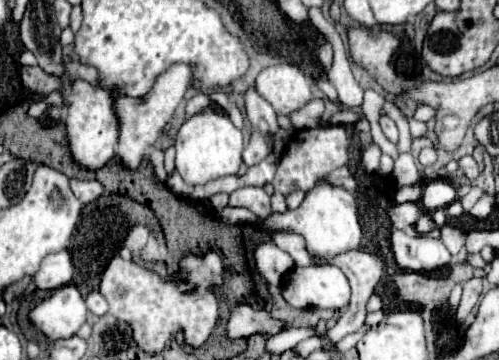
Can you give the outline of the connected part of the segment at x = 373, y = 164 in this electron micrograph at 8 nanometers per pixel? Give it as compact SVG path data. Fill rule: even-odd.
M375 142L363 146L361 150L361 164L365 168L365 172L377 172L379 170L379 156L381 156L381 150Z

